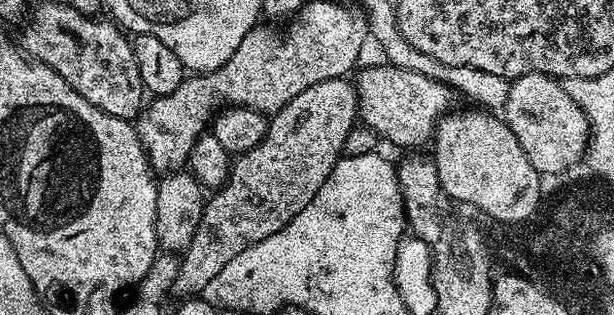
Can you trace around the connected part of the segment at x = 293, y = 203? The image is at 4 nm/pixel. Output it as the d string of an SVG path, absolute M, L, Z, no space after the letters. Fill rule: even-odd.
M344 77L323 79L323 83L315 83L315 87L307 87L307 91L299 91L291 103L287 103L278 113L269 117L267 135L251 151L238 153L232 158L229 166L229 177L213 198L204 202L197 230L193 233L191 243L183 251L180 258L172 296L177 299L189 299L194 295L204 294L207 283L235 259L242 251L247 251L255 243L263 243L267 235L275 235L275 231L283 231L311 199L319 192L319 187L327 183L327 175L335 167L335 163L344 154L345 140L351 135L354 125L358 124L357 90L352 80Z

